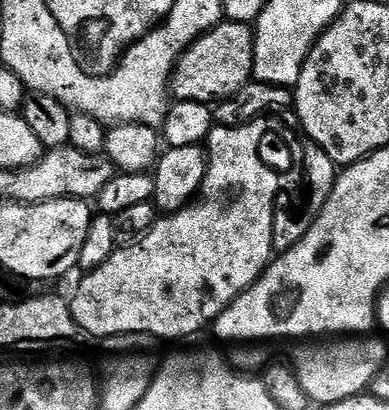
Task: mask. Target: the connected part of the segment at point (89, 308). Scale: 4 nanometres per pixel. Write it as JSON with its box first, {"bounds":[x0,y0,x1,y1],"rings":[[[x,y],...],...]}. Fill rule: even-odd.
{"bounds":[71,122,281,341],"rings":[[[246,122],[238,127],[214,126],[207,138],[209,164],[205,170],[205,179],[201,183],[201,190],[196,196],[194,203],[179,212],[169,213],[164,217],[158,218],[153,228],[142,239],[114,251],[106,263],[99,265],[99,269],[90,271],[84,276],[85,280],[78,285],[77,292],[71,295],[71,306],[75,321],[85,331],[86,335],[90,337],[98,335],[98,340],[101,341],[115,335],[142,334],[146,337],[158,335],[161,339],[177,339],[180,335],[189,335],[192,331],[199,330],[204,323],[212,324],[217,316],[221,314],[222,309],[232,303],[237,296],[241,295],[250,284],[256,281],[262,271],[269,266],[275,255],[273,234],[271,233],[271,222],[274,220],[274,201],[280,194],[281,187],[273,183],[272,175],[269,175],[261,167],[261,163],[257,161],[257,136],[259,134],[261,134],[260,125],[249,127]]]}

